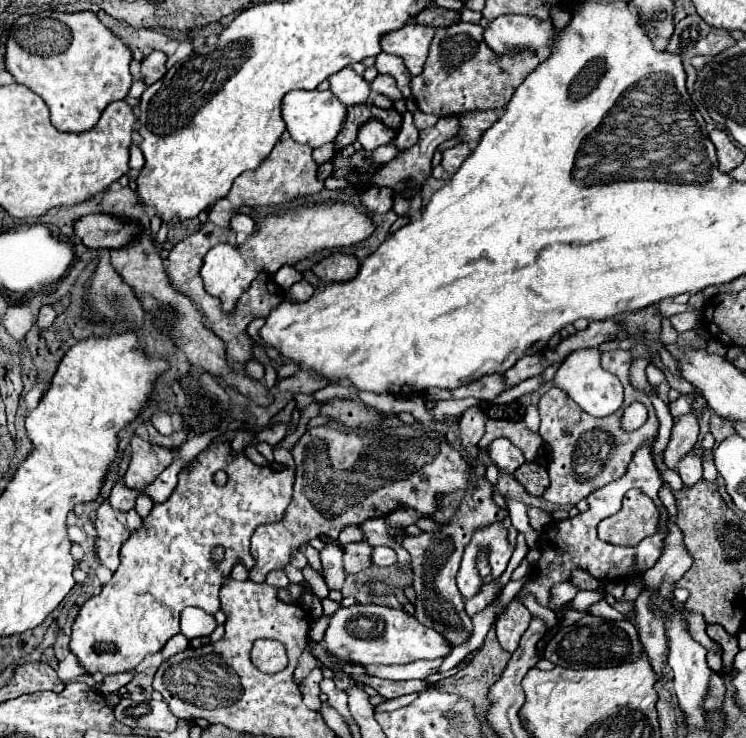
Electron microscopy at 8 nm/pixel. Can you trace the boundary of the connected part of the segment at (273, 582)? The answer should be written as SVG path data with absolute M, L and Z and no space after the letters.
M270 571L268 577L266 577L266 583L268 583L270 587L284 589L284 587L288 587L288 577L286 577L284 571Z

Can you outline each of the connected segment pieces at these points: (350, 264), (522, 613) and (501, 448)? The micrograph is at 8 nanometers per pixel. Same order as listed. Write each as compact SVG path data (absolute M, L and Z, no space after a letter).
M334 253L324 259L324 263L318 263L314 267L314 273L320 277L322 283L338 283L338 281L350 281L358 275L360 263L354 255L342 255Z
M510 601L506 607L506 613L498 615L494 625L496 637L506 651L514 653L518 649L520 638L528 628L531 619L531 613L520 601Z
M498 439L494 445L490 445L490 461L508 473L514 473L520 465L526 463L522 451L504 439Z

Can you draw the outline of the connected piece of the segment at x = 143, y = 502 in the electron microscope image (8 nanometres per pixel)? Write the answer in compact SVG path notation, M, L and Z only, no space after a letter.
M141 493L136 499L135 510L142 518L144 518L150 513L153 506L154 502L152 499L146 493Z

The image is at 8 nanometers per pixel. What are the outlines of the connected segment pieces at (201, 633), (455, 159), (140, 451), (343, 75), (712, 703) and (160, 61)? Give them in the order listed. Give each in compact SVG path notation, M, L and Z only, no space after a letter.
M186 607L182 611L182 633L188 639L206 637L214 629L216 629L214 615L206 615L202 609L196 609L196 607Z
M458 143L452 149L442 151L442 167L446 175L454 175L470 153L472 153L472 147L468 143Z
M134 437L132 461L124 475L124 485L128 489L142 489L150 485L168 465L172 463L172 451L164 447L150 445L148 441Z
M352 67L334 73L328 81L330 81L330 91L338 95L338 99L344 105L360 105L368 101L370 85L364 81L362 75L354 73Z
M712 671L712 675L710 675L710 681L708 681L708 685L710 685L710 689L708 689L708 693L706 693L706 699L704 699L704 707L706 709L720 709L722 711L722 703L724 703L724 681L722 681L722 677L716 673L716 671Z
M154 51L152 55L148 55L142 63L140 63L140 75L144 77L146 85L152 85L154 81L158 81L162 75L166 73L166 55L162 51Z

